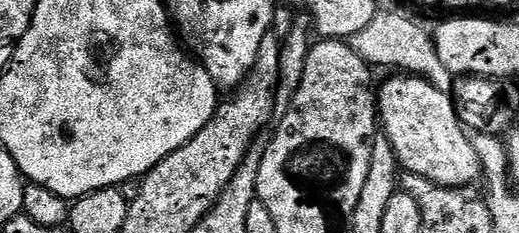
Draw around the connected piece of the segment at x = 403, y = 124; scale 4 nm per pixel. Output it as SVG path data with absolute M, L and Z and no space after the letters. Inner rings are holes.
M393 76L385 83L380 83L376 95L379 126L385 138L395 152L400 169L406 174L425 177L439 186L473 188L482 181L479 156L475 156L475 148L457 117L456 105L448 93L432 86L424 76Z

